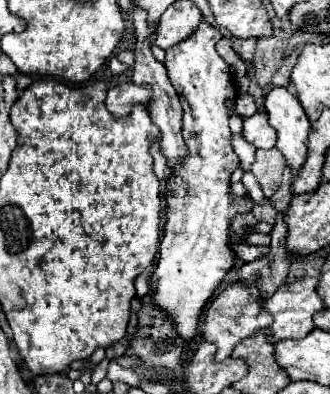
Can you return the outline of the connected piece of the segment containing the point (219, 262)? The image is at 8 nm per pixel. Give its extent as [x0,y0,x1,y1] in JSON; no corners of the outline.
[150,21,254,361]

